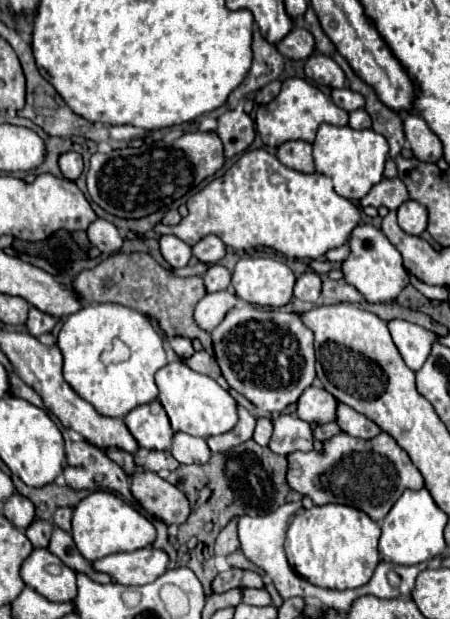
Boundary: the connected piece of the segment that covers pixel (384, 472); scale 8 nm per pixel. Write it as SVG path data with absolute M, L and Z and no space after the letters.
M338 433L322 441L322 451L288 453L288 485L314 501L314 505L340 503L364 511L370 519L382 521L404 489L420 489L424 479L408 453L388 433L372 439L356 439L348 433Z

